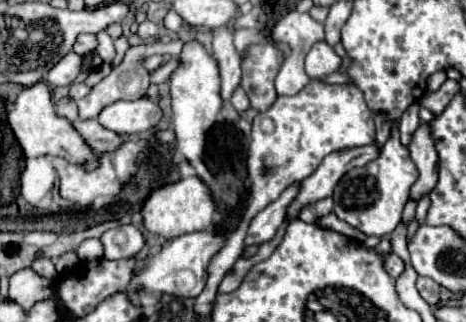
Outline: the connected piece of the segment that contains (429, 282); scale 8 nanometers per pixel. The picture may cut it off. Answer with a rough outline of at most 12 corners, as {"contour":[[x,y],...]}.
{"contour":[[418,276],[420,296],[434,306],[440,300],[440,286],[432,278]]}

